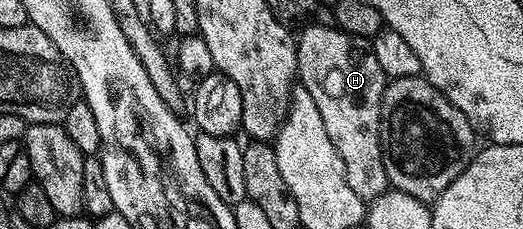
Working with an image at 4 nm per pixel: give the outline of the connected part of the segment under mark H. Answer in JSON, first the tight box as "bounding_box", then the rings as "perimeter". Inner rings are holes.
{"bounding_box":[296,24,390,200],"perimeter":[[[309,24],[298,34],[296,73],[299,85],[306,92],[310,92],[319,114],[322,115],[322,124],[326,124],[326,136],[330,136],[334,148],[338,148],[338,156],[342,156],[350,188],[354,188],[354,192],[358,192],[358,196],[365,200],[385,194],[390,188],[390,183],[380,147],[380,109],[386,79],[382,72],[382,64],[378,64],[365,39],[356,38],[332,24]]]}

